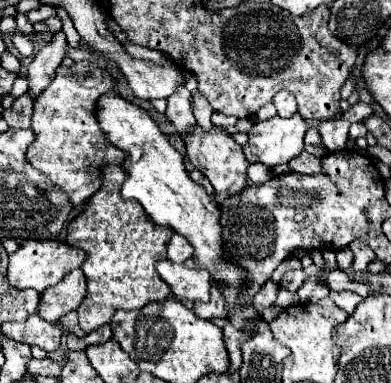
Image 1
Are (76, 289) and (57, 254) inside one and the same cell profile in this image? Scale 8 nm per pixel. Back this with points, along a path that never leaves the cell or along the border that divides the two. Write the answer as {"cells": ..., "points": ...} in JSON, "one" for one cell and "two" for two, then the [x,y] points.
{"cells":"two","points":[[41,294],[44,294],[44,291],[50,287],[60,283],[70,271],[81,268]]}

